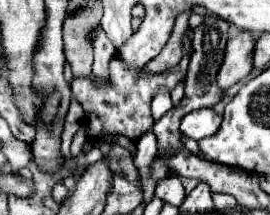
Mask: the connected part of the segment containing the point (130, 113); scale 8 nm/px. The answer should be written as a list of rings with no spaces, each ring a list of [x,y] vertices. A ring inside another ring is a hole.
[[[187,35],[183,39],[184,56],[180,59],[180,63],[164,75],[140,75],[140,71],[124,71],[124,65],[120,63],[120,59],[114,57],[110,63],[110,83],[108,85],[94,87],[90,77],[72,79],[72,93],[76,95],[76,99],[80,101],[80,105],[86,111],[86,125],[90,129],[88,137],[100,139],[100,133],[108,131],[108,133],[118,133],[118,135],[124,135],[124,137],[136,141],[142,133],[146,133],[152,127],[150,101],[156,95],[156,91],[160,87],[166,87],[172,91],[176,87],[176,83],[180,83],[186,77],[186,69],[188,69],[190,61],[190,43],[192,43],[192,39]]]

